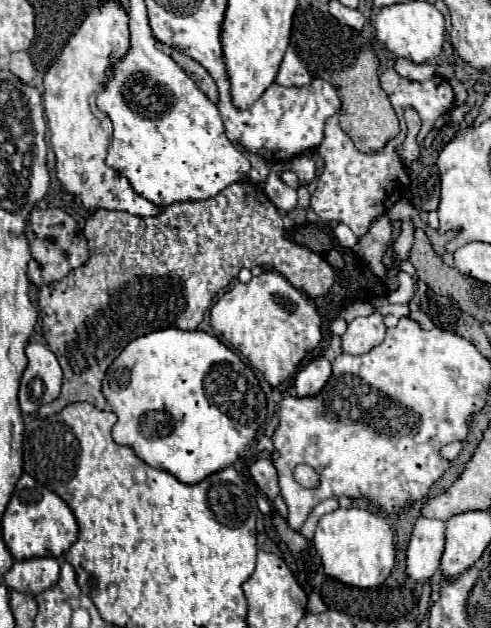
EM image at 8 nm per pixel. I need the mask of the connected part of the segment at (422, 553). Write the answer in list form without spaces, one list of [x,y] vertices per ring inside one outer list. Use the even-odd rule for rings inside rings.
[[[424,516],[418,518],[406,550],[408,578],[428,582],[440,566],[442,550],[444,550],[444,522],[430,520]]]

